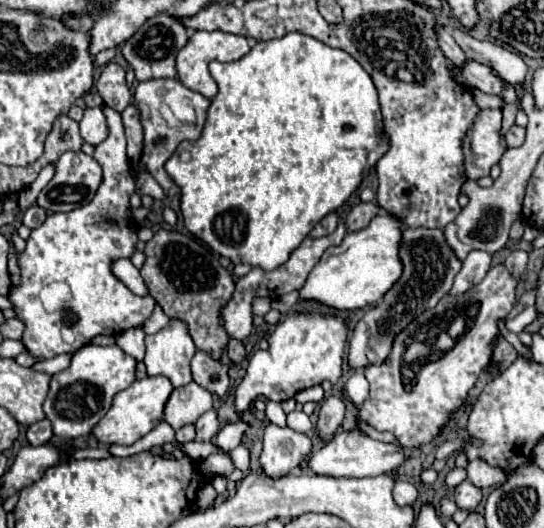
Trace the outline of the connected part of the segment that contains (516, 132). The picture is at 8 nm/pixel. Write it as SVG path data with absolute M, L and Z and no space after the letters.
M513 125L507 133L505 133L505 143L507 147L519 147L525 141L525 129Z

